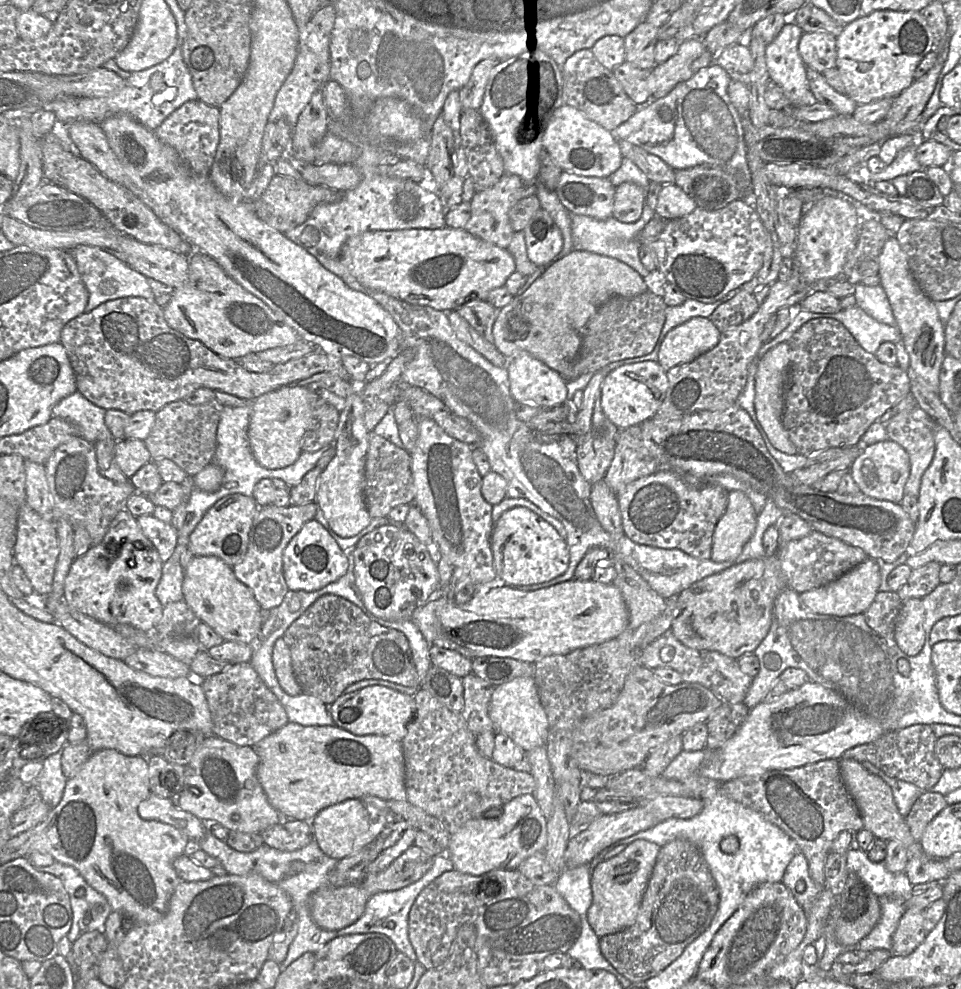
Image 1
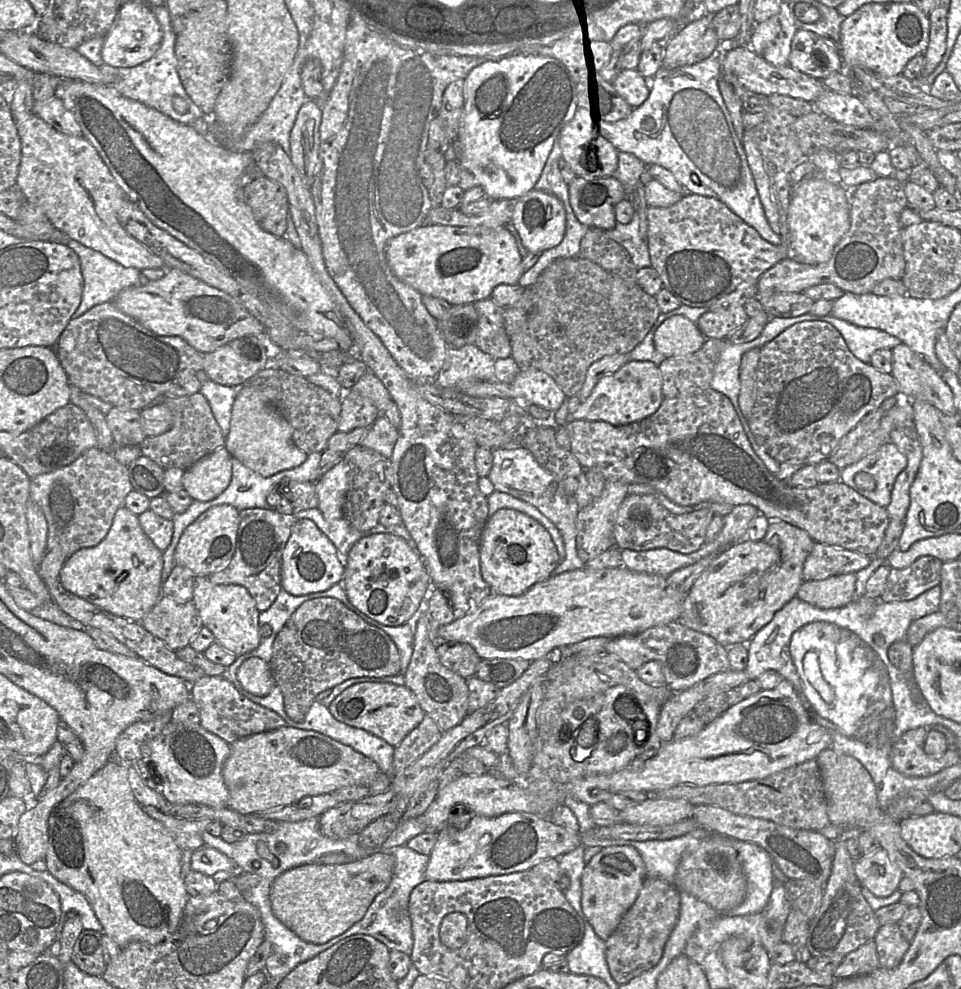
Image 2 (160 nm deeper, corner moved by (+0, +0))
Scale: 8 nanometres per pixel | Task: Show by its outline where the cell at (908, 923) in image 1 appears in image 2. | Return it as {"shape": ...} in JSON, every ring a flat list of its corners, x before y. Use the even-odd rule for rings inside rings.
{"shape":[[898,924,881,926,874,941,877,948,879,968,892,969,900,964,909,949,908,942,901,934]]}

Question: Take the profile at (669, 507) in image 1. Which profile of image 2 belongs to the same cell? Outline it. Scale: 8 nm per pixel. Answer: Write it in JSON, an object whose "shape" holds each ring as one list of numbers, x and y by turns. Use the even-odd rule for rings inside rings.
{"shape":[[628,494,618,509,614,524,614,544,620,550,647,551,666,548,681,554,699,550,706,541,706,531,714,514,710,509,675,515,653,494]]}

